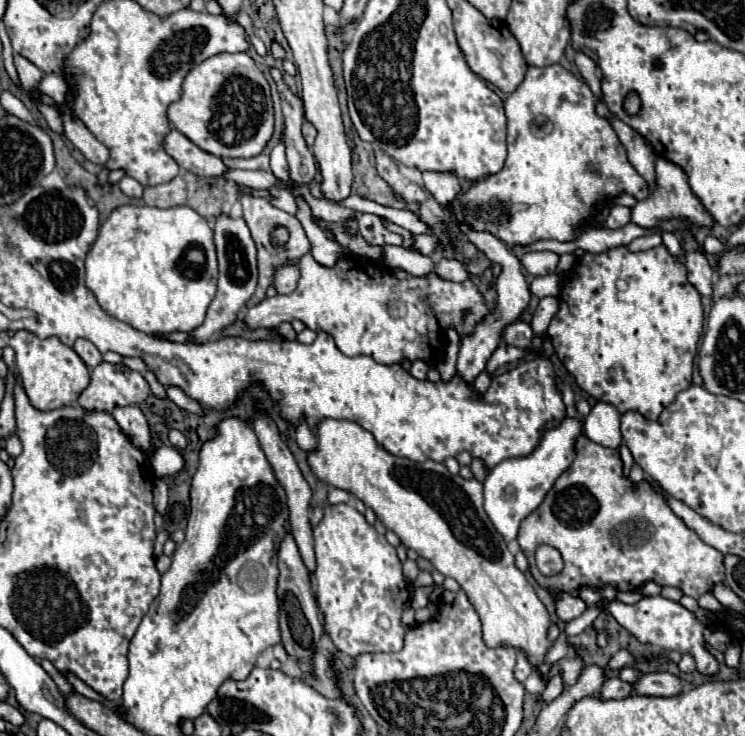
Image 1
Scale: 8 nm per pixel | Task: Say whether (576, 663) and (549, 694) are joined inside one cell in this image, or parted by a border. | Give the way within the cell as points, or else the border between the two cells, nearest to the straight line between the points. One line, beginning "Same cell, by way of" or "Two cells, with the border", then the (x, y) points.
Two cells, with the border (547, 678), (555, 676), (556, 674), (560, 673), (563, 676), (566, 686)

